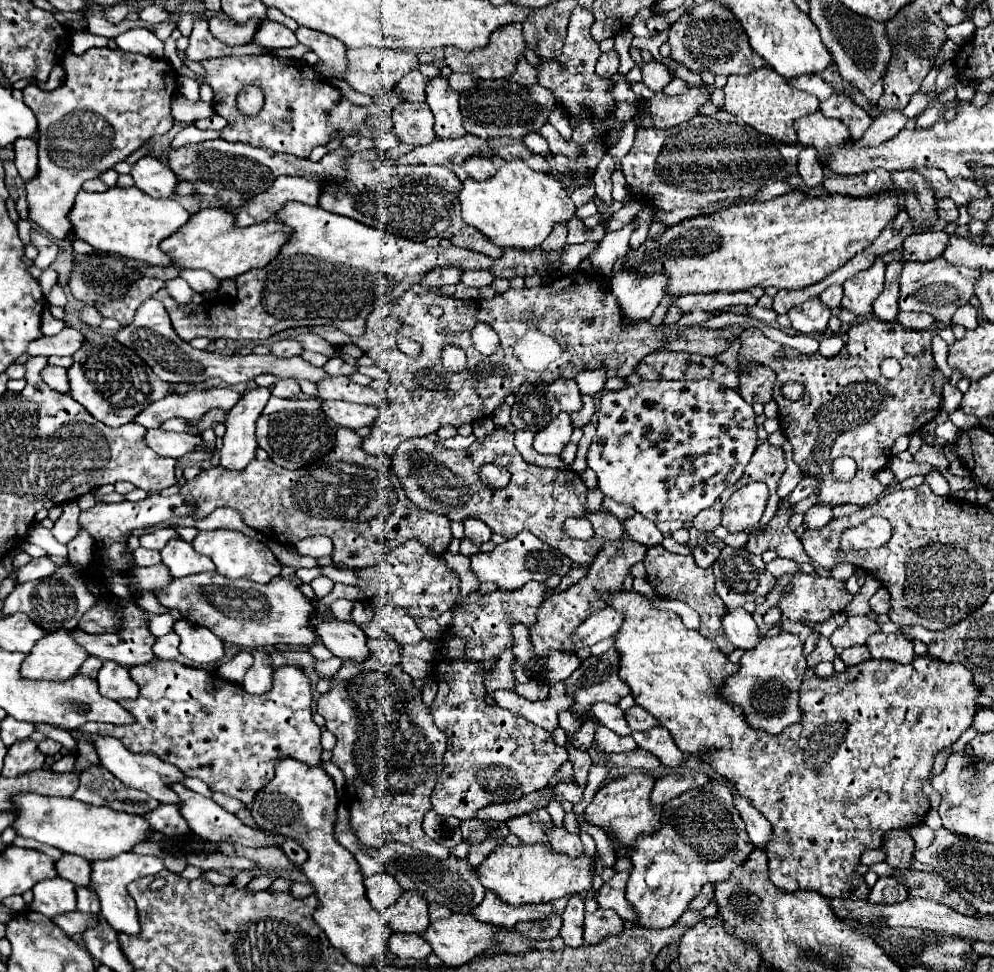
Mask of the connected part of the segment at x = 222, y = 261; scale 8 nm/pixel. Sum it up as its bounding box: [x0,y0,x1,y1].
[161,208,291,280]

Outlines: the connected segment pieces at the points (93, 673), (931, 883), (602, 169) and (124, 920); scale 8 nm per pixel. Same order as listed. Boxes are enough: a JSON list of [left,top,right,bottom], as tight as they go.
[[81,656,101,678],[901,870,977,916],[593,154,613,204],[91,854,164,936]]

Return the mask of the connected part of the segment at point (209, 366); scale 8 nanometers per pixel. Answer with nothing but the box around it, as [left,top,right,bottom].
[113,300,329,386]

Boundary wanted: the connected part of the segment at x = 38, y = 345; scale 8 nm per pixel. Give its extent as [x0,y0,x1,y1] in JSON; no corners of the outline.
[27,328,85,356]

